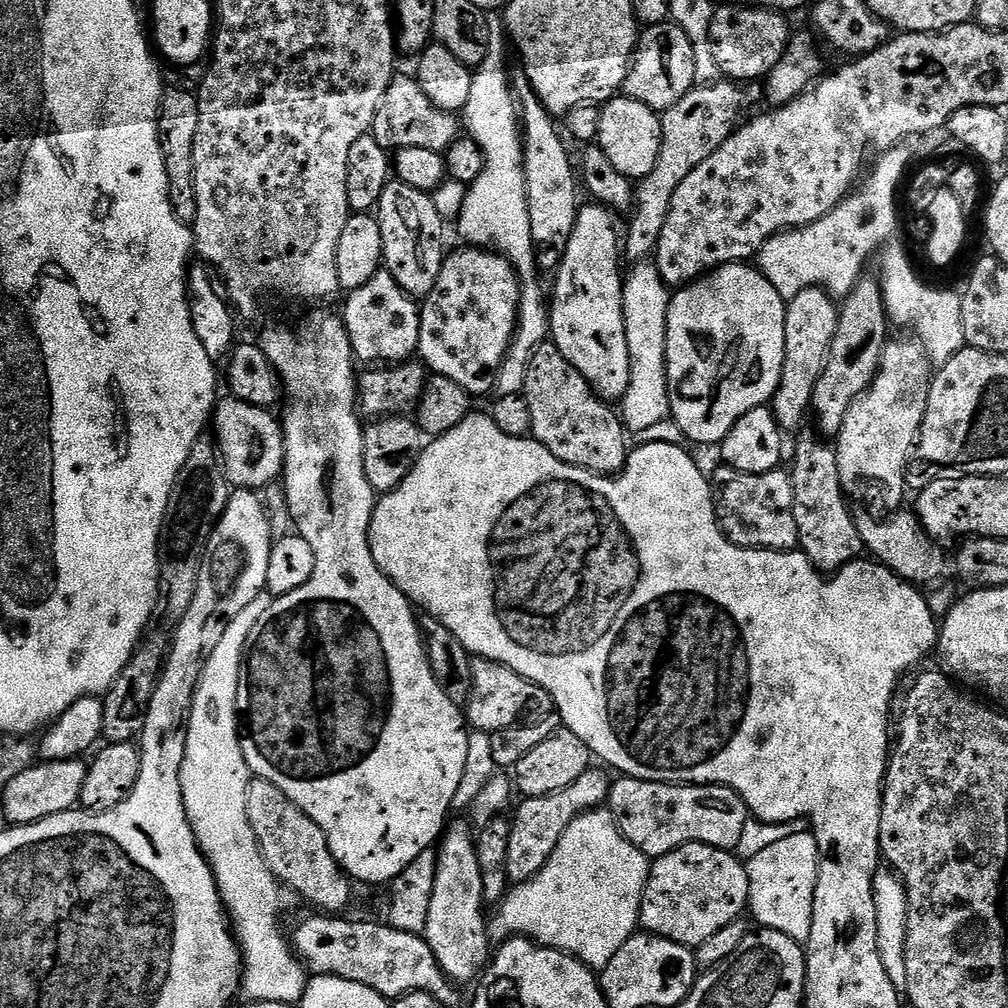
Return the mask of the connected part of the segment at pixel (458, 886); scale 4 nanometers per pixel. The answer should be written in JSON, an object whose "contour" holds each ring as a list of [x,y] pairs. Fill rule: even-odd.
{"contour":[[[464,818],[453,819],[445,827],[435,849],[437,868],[434,870],[434,890],[422,935],[430,950],[434,950],[434,958],[438,958],[438,966],[442,966],[448,979],[463,986],[468,983],[471,985],[489,963],[490,924],[486,916],[484,920],[486,901],[474,828],[472,832],[471,826],[460,819]]]}

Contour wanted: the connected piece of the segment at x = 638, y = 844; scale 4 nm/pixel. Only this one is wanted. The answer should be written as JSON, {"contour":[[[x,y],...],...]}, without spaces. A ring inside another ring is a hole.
{"contour":[[[625,775],[616,779],[611,781],[608,789],[607,811],[611,812],[616,828],[625,840],[629,840],[644,856],[664,856],[683,844],[705,844],[729,850],[738,848],[739,838],[750,819],[750,813],[744,805],[744,799],[732,788],[723,784],[659,784]]]}

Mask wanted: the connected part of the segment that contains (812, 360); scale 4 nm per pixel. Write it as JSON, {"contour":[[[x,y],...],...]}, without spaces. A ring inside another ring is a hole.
{"contour":[[[822,288],[802,290],[802,294],[787,301],[786,307],[786,354],[782,378],[772,395],[770,407],[780,429],[791,434],[801,427],[799,424],[803,422],[804,415],[809,415],[814,386],[818,386],[818,378],[828,361],[840,314],[837,301]]]}

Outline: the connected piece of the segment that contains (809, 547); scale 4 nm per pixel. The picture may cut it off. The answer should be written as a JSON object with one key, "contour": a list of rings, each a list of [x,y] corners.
{"contour":[[[815,431],[803,432],[799,433],[800,441],[796,444],[790,467],[794,486],[794,522],[798,522],[800,539],[798,548],[815,568],[831,574],[861,559],[865,547],[858,534],[856,516],[848,509],[849,501],[844,487],[840,485],[835,447],[827,439],[816,440]]]}

